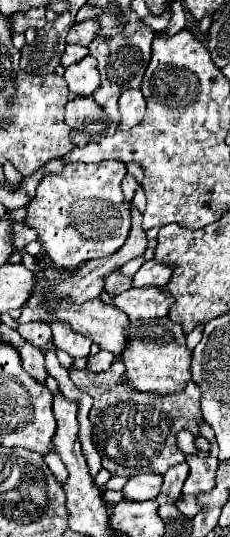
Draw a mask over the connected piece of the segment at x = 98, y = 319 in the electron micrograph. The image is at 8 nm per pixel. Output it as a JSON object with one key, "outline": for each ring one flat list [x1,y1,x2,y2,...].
{"outline":[[94,298,94,300,88,300,86,304,70,304,70,300,64,300,54,312,38,312,38,310,30,310,30,308,22,308,22,316,18,318,18,324,26,324,26,322,32,322,32,320,42,320,42,322,52,322,52,320,64,320,68,322,76,332,92,338,92,342,96,342,100,348,112,352,116,358,122,356,122,352,126,350,128,346,128,324,130,324,130,318,126,312,106,304,102,298]]}

